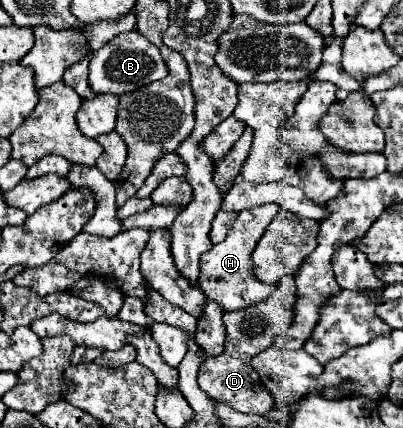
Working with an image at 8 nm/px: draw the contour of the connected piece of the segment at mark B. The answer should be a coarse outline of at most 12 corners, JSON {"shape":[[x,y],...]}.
{"shape":[[137,30],[89,62],[97,94],[127,94],[167,76],[159,48]]}

